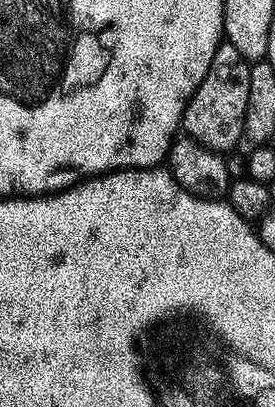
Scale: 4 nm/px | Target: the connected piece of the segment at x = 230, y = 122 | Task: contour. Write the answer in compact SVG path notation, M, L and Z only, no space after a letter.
M228 43L218 45L216 54L212 54L212 66L208 74L204 74L204 82L192 94L188 106L182 115L181 131L197 144L202 144L206 148L211 148L213 152L219 154L229 154L239 147L238 143L243 143L246 127L244 126L244 114L248 110L248 78L250 77L251 61L236 50L236 46Z

